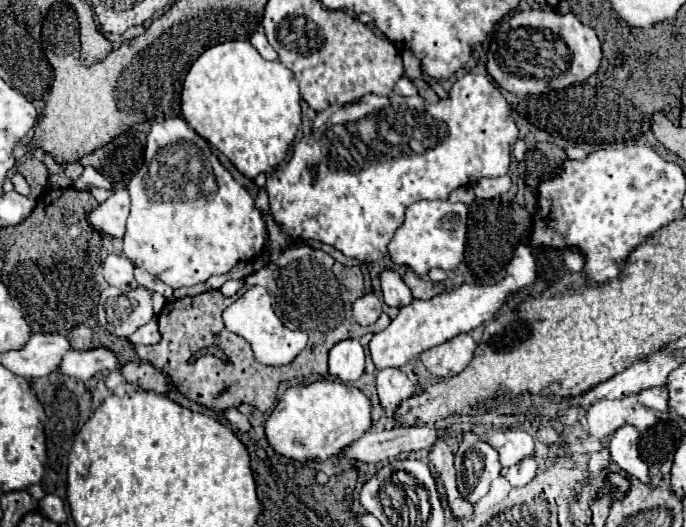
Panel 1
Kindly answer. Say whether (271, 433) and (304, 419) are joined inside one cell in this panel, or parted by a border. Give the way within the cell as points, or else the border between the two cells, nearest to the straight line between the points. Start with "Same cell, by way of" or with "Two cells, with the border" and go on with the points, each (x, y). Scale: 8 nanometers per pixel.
Same cell, by way of (272, 431)

